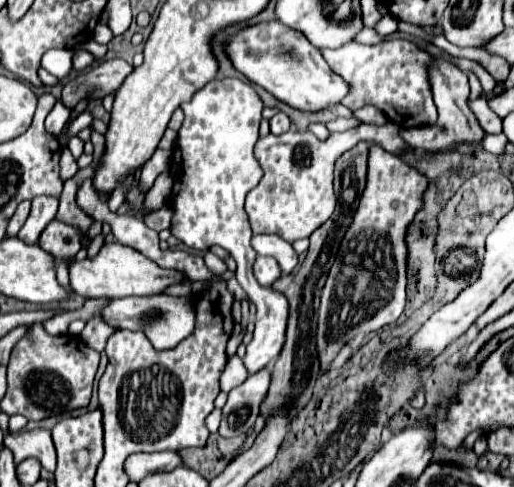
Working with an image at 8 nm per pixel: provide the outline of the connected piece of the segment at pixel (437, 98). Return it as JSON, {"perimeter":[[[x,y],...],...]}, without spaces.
{"perimeter":[[[433,57],[429,63],[429,83],[431,83],[433,101],[439,109],[437,125],[431,125],[425,129],[401,129],[399,135],[403,137],[405,143],[409,143],[411,147],[417,147],[417,149],[439,151],[439,149],[449,147],[451,143],[457,143],[459,153],[475,153],[479,149],[479,145],[475,145],[475,143],[481,141],[483,129],[479,127],[479,121],[475,119],[475,115],[467,107],[467,99],[469,99],[467,75],[457,67],[451,69],[451,63],[447,59]]]}

